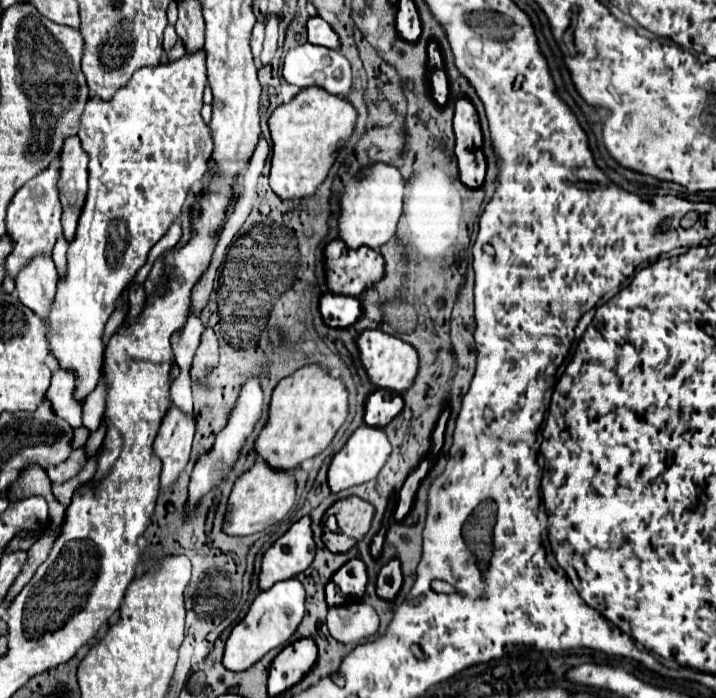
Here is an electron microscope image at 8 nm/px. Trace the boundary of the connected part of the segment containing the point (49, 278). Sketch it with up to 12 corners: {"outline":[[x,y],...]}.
{"outline":[[38,256],[16,280],[18,298],[44,322],[54,304],[58,272]]}

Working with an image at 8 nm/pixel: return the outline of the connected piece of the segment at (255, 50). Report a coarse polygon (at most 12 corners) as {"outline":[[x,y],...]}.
{"outline":[[264,24],[252,28],[250,48],[256,60],[262,52]]}

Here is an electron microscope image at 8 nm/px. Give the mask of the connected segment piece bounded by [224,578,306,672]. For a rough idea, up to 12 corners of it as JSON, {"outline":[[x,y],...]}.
{"outline":[[304,584],[260,592],[228,636],[224,666],[242,672],[288,644]]}

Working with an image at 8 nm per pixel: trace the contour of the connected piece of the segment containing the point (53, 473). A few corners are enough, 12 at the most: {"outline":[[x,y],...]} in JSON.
{"outline":[[86,448],[74,450],[74,456],[46,474],[52,484],[72,480],[86,464]]}

